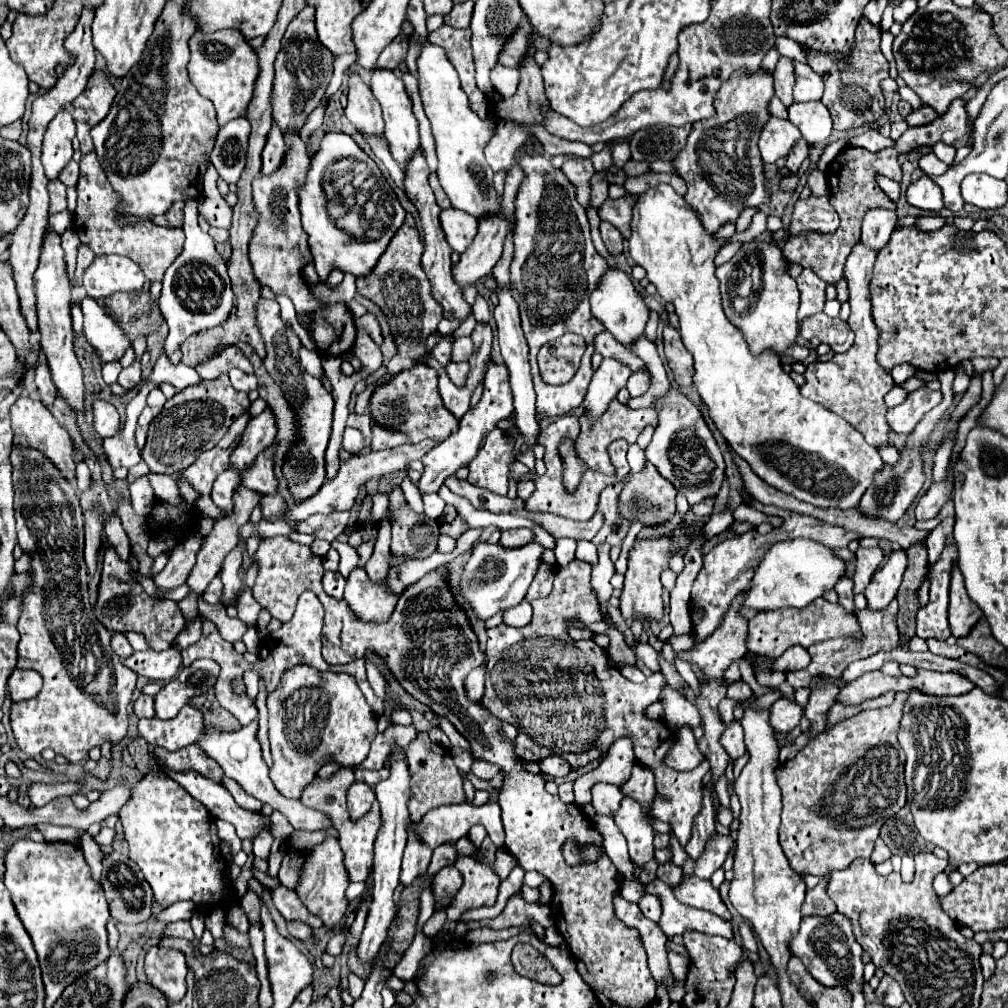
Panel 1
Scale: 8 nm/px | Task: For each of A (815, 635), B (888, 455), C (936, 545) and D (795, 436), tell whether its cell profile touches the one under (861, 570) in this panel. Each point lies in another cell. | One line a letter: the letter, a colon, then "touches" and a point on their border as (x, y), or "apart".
A: apart
B: apart
C: apart
D: apart

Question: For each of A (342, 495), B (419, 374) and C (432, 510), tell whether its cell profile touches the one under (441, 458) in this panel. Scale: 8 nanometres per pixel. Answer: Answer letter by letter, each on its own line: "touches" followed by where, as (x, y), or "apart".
A: touches (432, 449)
B: touches (455, 433)
C: touches (428, 492)

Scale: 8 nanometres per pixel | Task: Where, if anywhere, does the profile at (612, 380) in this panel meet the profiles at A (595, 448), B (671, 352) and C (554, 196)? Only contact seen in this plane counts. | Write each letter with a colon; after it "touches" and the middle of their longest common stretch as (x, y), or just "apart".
A: touches (603, 413)
B: apart
C: touches (587, 387)

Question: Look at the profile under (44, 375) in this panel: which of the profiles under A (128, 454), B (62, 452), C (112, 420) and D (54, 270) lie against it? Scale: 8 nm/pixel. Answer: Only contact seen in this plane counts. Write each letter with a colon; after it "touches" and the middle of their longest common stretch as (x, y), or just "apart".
A: apart
B: touches (43, 403)
C: apart
D: touches (51, 377)

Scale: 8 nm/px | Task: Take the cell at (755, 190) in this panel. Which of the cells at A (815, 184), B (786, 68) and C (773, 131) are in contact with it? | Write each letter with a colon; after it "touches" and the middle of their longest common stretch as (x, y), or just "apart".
A: apart
B: touches (773, 84)
C: touches (758, 140)

